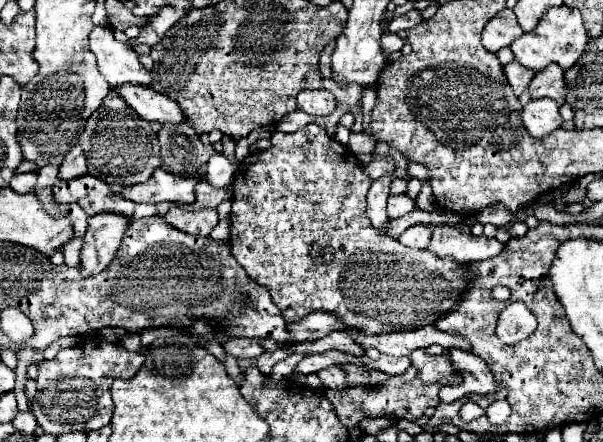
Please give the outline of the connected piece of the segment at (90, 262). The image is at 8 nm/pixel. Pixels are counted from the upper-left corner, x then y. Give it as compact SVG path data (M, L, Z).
M97 213L89 217L89 227L81 249L83 277L95 275L111 263L123 241L127 225L127 217L115 217L115 213Z

